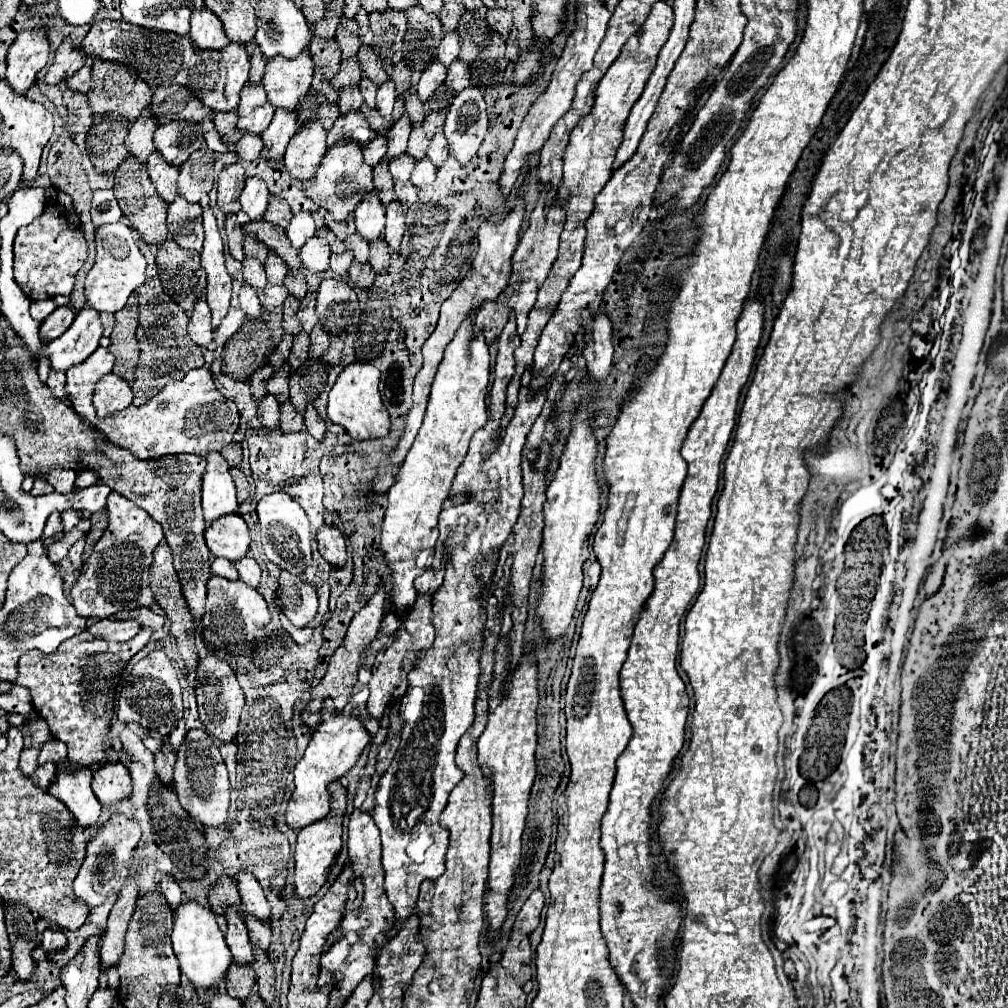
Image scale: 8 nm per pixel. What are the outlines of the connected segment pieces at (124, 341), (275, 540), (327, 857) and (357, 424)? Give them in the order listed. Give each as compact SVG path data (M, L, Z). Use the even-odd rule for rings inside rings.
M132 293L128 299L128 305L118 311L116 315L116 327L112 331L112 345L108 347L110 353L116 357L112 373L120 375L128 383L134 381L134 369L138 363L140 347L136 339L136 327L138 327L138 295Z
M284 491L264 495L256 505L260 529L262 529L262 547L266 557L286 571L304 571L312 565L312 547L310 547L310 525L304 509Z
M328 815L320 823L312 823L312 827L304 827L304 831L298 833L296 851L294 851L294 895L298 899L306 899L316 895L322 885L328 881L330 867L336 861L336 855L342 847L342 817Z
M354 363L342 369L328 395L328 419L342 425L356 441L388 435L390 419L388 419L388 411L384 411L378 383L380 383L380 371L374 365Z

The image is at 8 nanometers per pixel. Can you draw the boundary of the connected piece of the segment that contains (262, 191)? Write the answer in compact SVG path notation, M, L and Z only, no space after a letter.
M248 177L240 195L240 203L252 221L264 215L268 199L270 199L270 193L268 193L266 183L258 177Z

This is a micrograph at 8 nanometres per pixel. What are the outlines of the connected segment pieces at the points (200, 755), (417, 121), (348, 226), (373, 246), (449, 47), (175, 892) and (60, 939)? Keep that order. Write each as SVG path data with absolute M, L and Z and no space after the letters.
M190 729L176 753L174 765L174 791L178 793L180 805L200 825L220 825L226 821L230 805L230 783L228 771L218 751L216 741L202 729Z
M410 85L410 89L406 91L404 99L406 99L406 111L408 111L408 115L412 115L412 125L414 125L414 127L420 127L422 121L424 121L424 115L426 115L426 113L424 113L424 105L422 105L422 101L418 99L416 85Z
M320 207L322 210L323 218L326 221L327 227L336 235L340 241L345 241L348 235L355 233L356 227L354 222L354 211L350 215L346 215L346 219L336 219L334 213L325 211L324 207Z
M380 237L378 241L370 243L370 257L368 257L370 265L374 267L376 273L384 273L388 269L388 261L390 261L390 251L388 251L388 243Z
M446 31L442 37L442 43L438 47L438 59L448 67L452 61L458 59L458 53L460 53L458 31Z
M164 873L160 877L160 889L172 909L176 909L182 903L182 889L180 889L178 881L172 877L172 873Z
M44 929L42 933L42 949L48 953L48 951L56 951L56 949L62 949L66 947L66 935L60 931L60 929Z

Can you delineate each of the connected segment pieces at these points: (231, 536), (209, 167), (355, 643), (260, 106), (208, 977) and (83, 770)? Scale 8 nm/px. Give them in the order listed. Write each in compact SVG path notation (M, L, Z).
M238 513L218 517L212 525L206 527L206 545L212 555L226 557L230 561L242 559L250 545L246 521Z
M198 149L180 167L178 193L192 203L200 203L208 197L214 185L214 153L210 149Z
M384 589L376 591L376 595L368 601L366 607L362 607L358 611L358 615L352 619L350 627L348 627L348 633L342 641L342 645L336 649L336 653L330 657L330 665L326 669L326 675L322 677L322 681L312 689L312 697L310 697L310 703L312 701L324 701L324 699L332 699L334 701L334 707L336 711L342 711L344 705L348 703L350 695L352 695L352 687L356 685L358 681L358 669L360 669L360 661L362 661L362 655L368 651L370 643L376 639L378 635L378 629L380 629L380 623L382 623L382 617L384 617Z
M246 83L238 105L238 127L242 131L260 135L270 125L272 115L274 115L274 109L266 97L262 83L260 85Z
M186 901L174 911L174 931L172 931L174 953L180 961L182 975L194 987L212 987L220 983L232 963L232 953L224 941L224 933L216 921L216 913L196 901Z
M62 759L56 763L56 777L48 787L48 793L62 799L62 803L68 805L82 827L94 827L102 811L102 805L96 799L90 783L90 767L70 759Z

